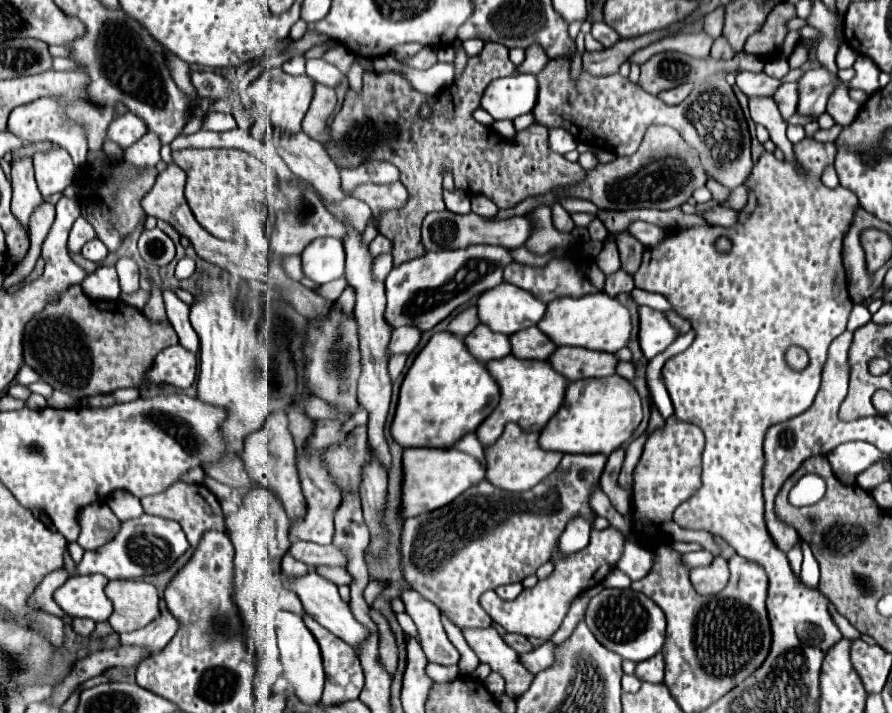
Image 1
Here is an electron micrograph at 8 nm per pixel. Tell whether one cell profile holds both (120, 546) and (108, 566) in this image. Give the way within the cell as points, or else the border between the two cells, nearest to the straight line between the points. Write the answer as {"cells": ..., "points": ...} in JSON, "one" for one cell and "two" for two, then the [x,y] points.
{"cells":"one","points":[[109,555]]}

